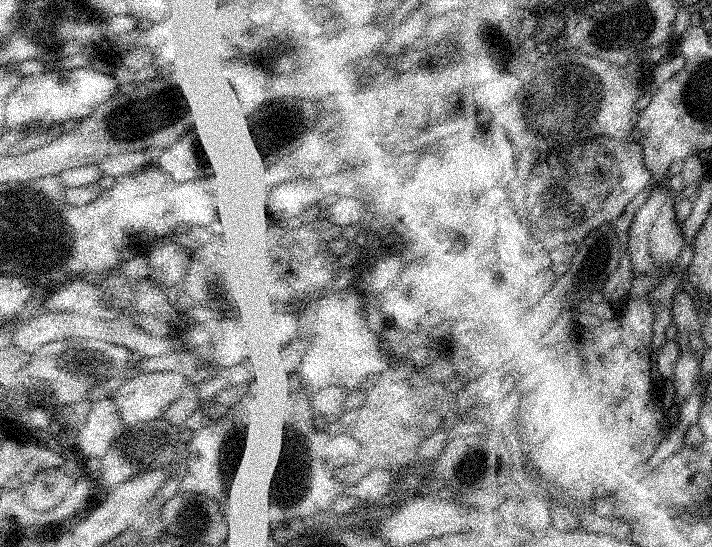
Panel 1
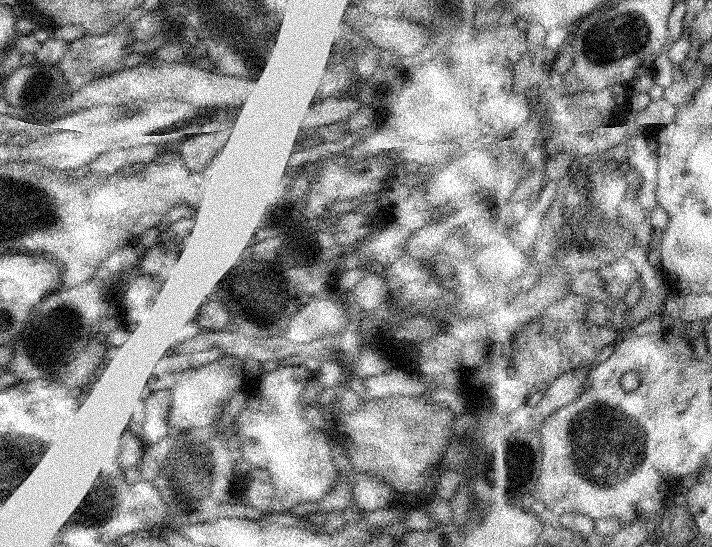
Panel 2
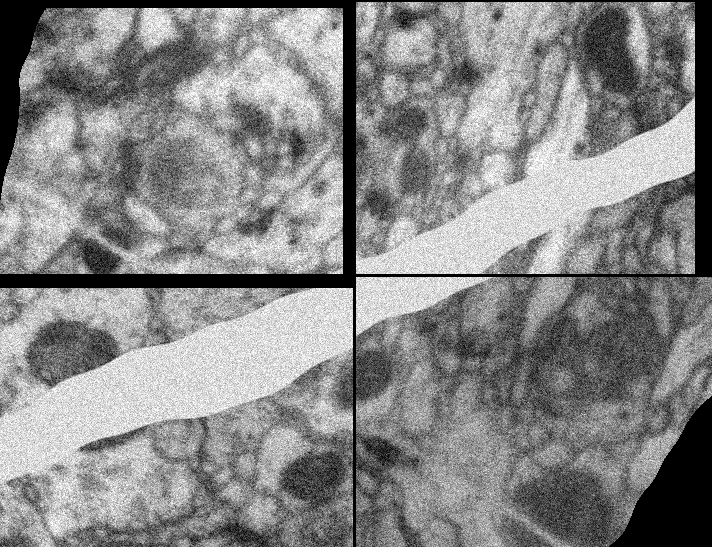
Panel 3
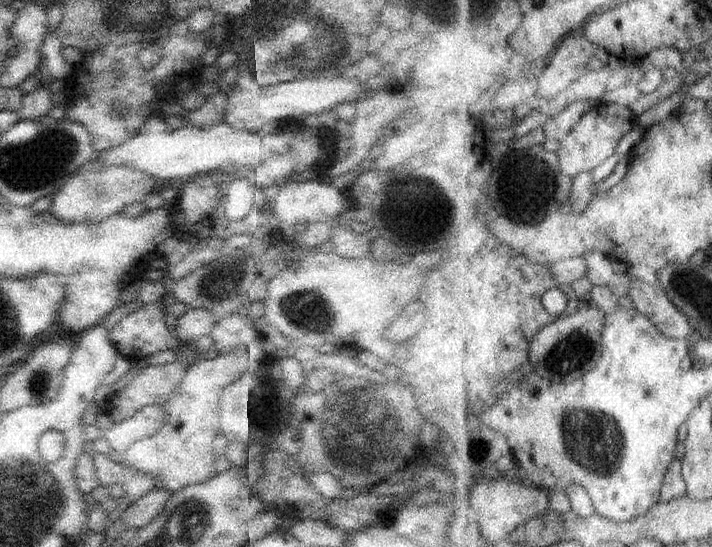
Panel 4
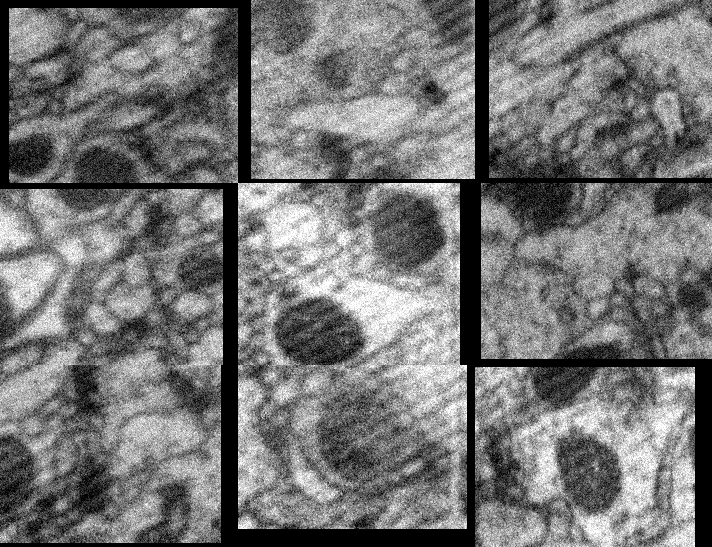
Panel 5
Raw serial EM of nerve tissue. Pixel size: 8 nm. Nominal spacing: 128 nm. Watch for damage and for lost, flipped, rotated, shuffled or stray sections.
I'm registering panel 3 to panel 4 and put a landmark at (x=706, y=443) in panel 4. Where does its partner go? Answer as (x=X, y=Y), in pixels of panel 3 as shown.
(x=15, y=511)

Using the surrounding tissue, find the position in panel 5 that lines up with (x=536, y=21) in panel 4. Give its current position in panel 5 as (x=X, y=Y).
(x=551, y=38)

